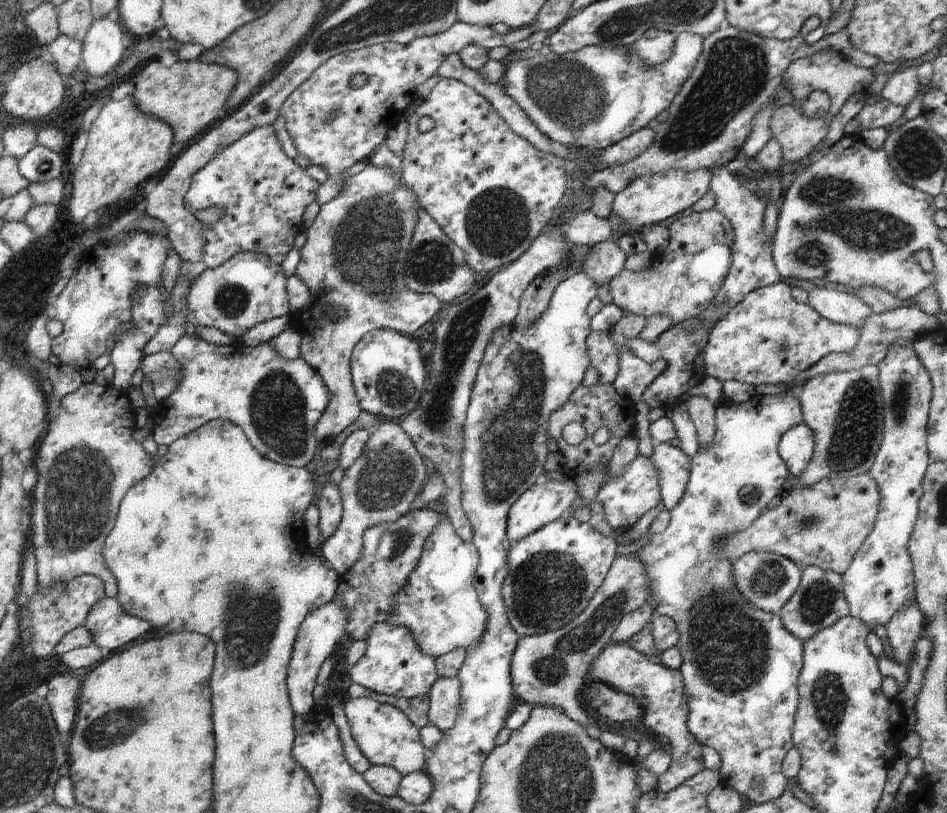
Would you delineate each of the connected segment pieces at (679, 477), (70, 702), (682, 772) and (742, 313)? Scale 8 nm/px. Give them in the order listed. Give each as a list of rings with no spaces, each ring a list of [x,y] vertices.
[[[655,443],[651,455],[658,472],[661,502],[670,512],[682,500],[688,486],[691,457],[683,449],[671,443]]]
[[[67,674],[55,676],[48,682],[48,693],[45,699],[50,705],[54,722],[62,736],[70,734],[74,728],[74,720],[78,712],[77,698],[81,686],[80,679]]]
[[[609,643],[594,659],[590,667],[588,680],[600,680],[610,684],[612,688],[632,694],[642,704],[644,710],[641,723],[652,734],[666,736],[670,741],[672,762],[670,768],[657,781],[656,788],[662,792],[670,792],[686,782],[694,774],[704,770],[702,745],[688,732],[688,704],[684,696],[684,683],[679,670],[654,662],[645,654],[634,650],[626,643]]]
[[[782,281],[748,292],[740,304],[736,304],[718,321],[710,331],[703,359],[705,374],[724,382],[738,380],[750,386],[762,384],[790,384],[800,372],[814,366],[821,358],[830,353],[852,352],[858,344],[860,330],[854,326],[834,324],[820,316],[808,303],[802,304],[793,299],[789,284]]]

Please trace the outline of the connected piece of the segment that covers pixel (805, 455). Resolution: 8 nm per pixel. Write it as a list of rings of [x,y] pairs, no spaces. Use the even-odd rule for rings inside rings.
[[[804,423],[782,435],[778,452],[788,467],[788,472],[799,477],[806,470],[812,460],[815,444],[814,433]]]

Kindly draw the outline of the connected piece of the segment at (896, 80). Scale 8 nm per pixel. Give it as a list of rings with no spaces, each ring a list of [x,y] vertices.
[[[916,67],[906,68],[906,70],[900,70],[900,72],[893,72],[888,75],[881,95],[890,104],[906,108],[919,94],[919,86]]]

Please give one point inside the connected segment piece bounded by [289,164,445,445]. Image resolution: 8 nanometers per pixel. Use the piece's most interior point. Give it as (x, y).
(354, 257)

